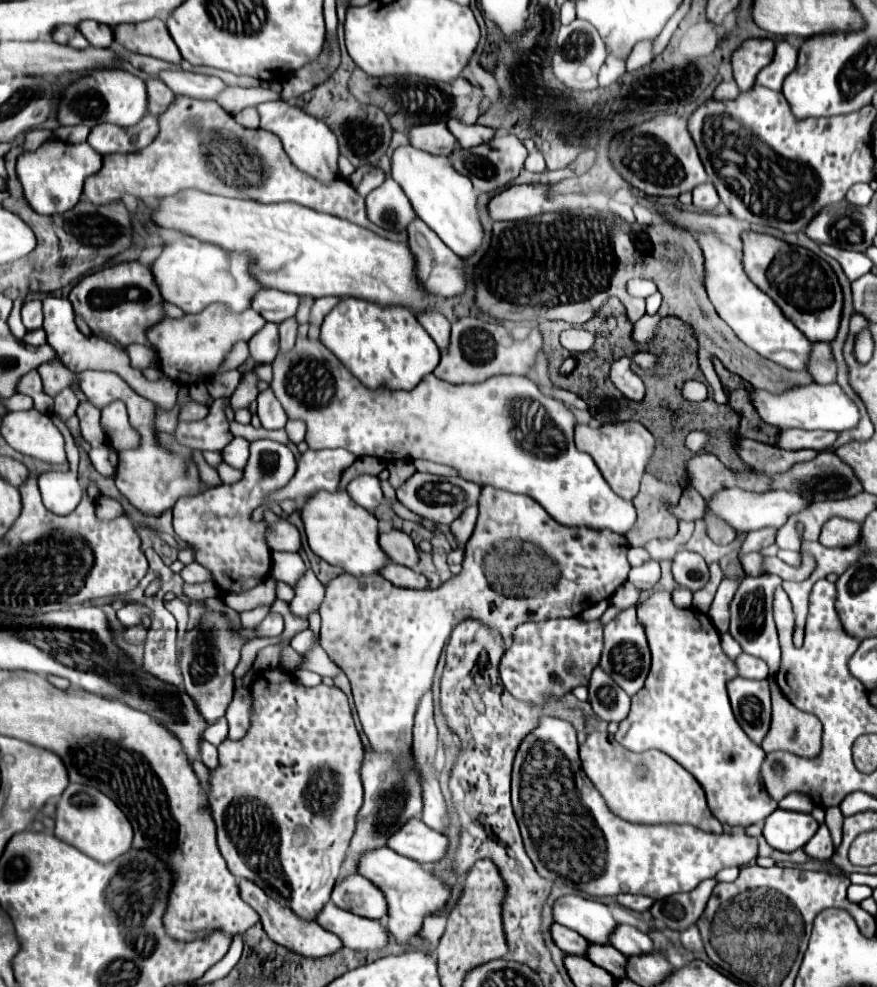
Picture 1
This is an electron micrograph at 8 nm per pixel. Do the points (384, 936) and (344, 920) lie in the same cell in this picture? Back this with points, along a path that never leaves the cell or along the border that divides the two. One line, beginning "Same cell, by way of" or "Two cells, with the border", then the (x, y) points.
Same cell, by way of (364, 933)

